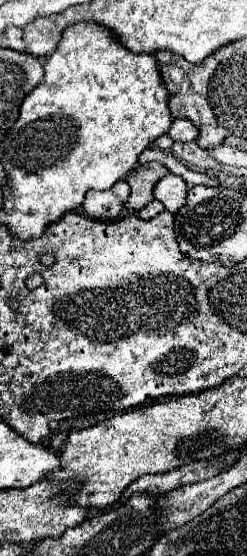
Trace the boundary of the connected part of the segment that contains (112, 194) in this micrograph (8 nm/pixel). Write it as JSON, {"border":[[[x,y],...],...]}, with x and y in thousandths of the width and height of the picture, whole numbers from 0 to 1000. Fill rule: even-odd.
{"border":[[[478,326],[429,344],[364,340],[364,347],[348,347],[332,372],[356,390],[397,394],[413,401],[462,401],[502,387],[510,362],[518,362],[518,329]]]}

